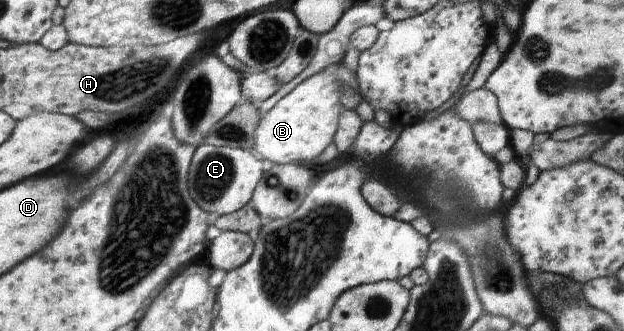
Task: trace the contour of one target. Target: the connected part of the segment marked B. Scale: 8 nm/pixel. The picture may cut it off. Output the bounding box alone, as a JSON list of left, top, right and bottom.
[253,62,357,164]

